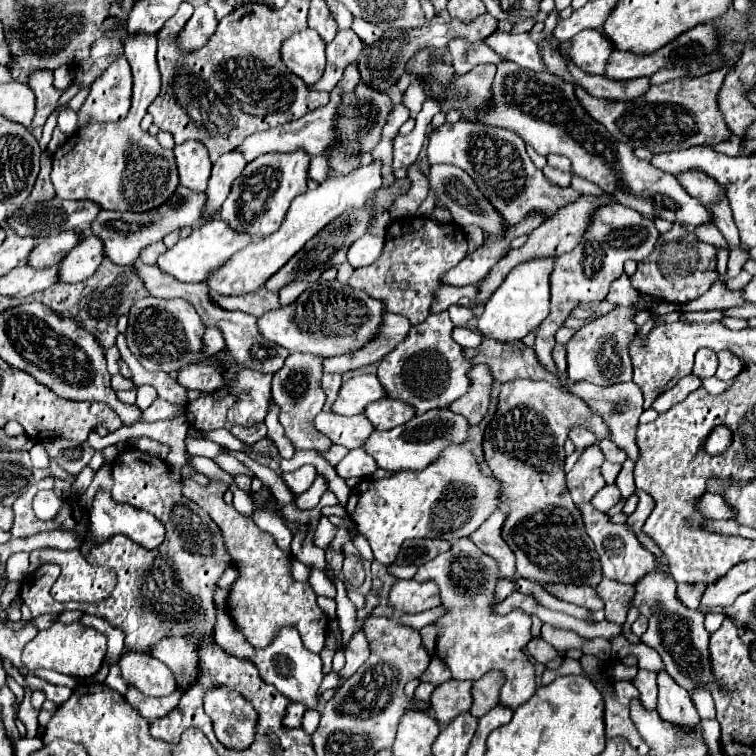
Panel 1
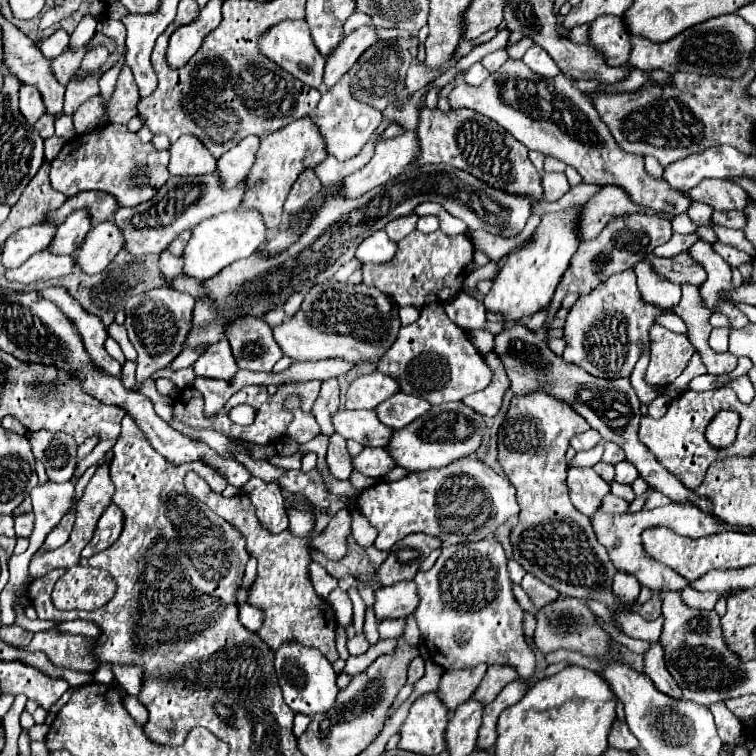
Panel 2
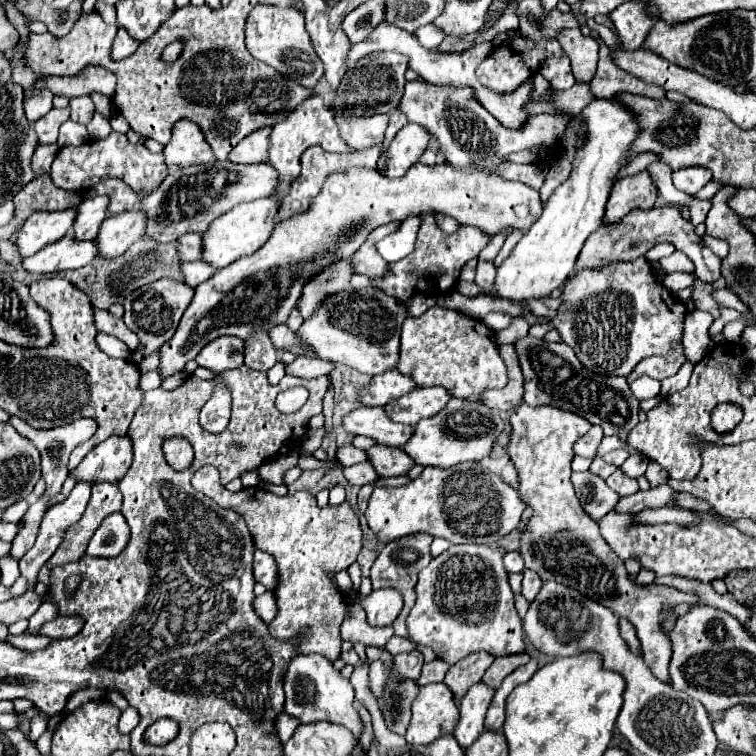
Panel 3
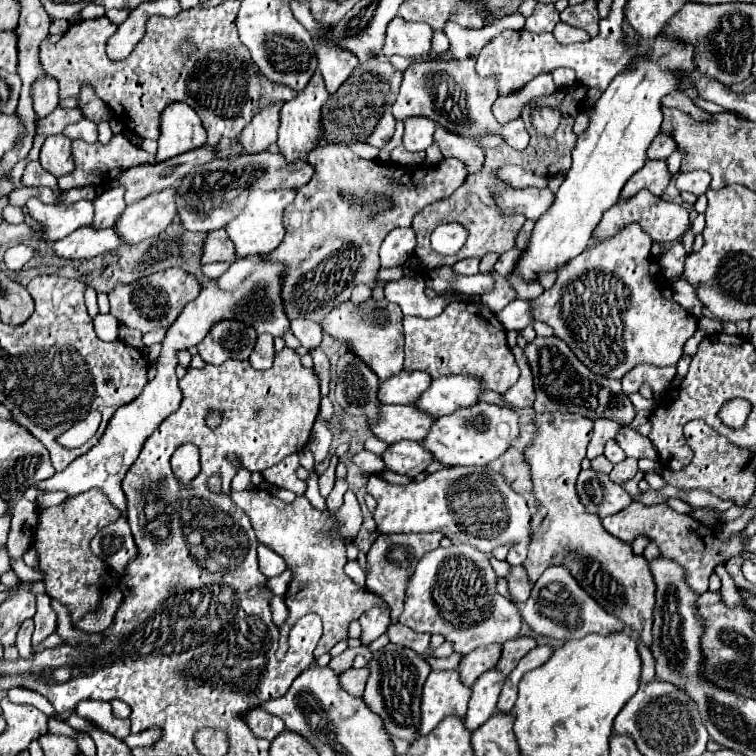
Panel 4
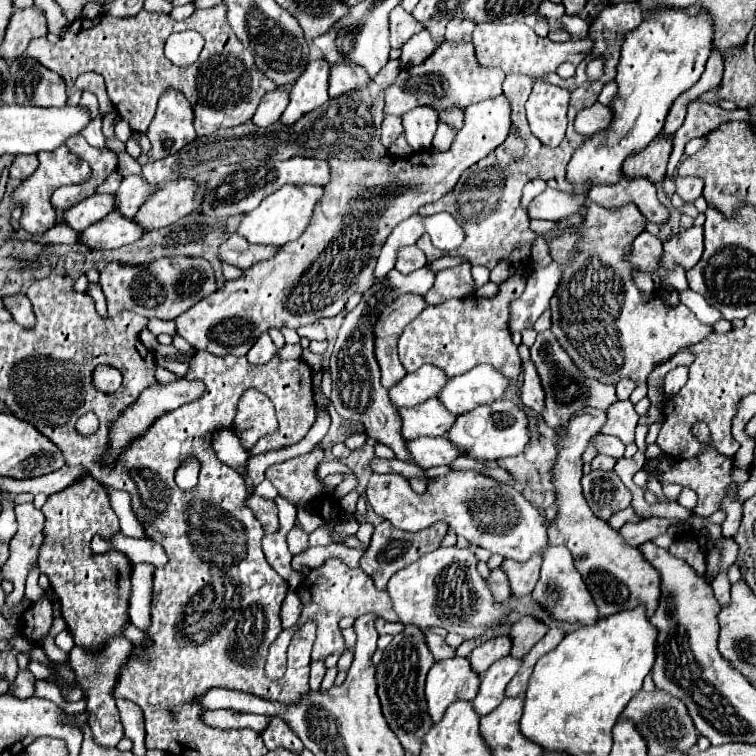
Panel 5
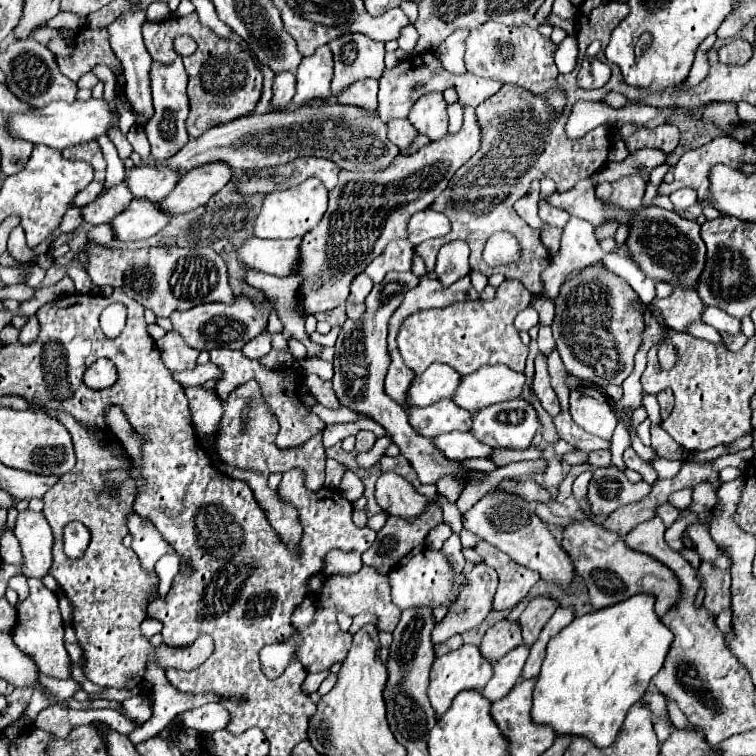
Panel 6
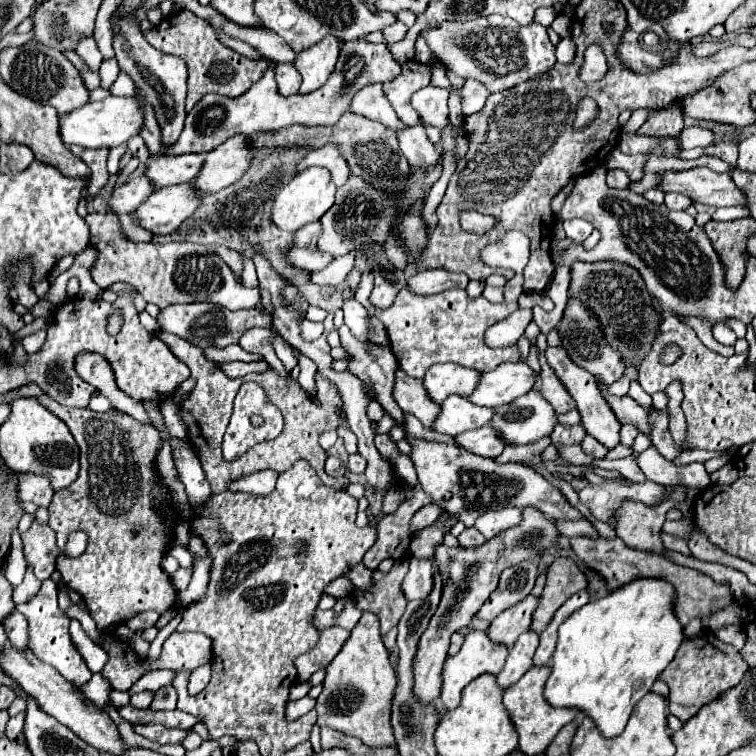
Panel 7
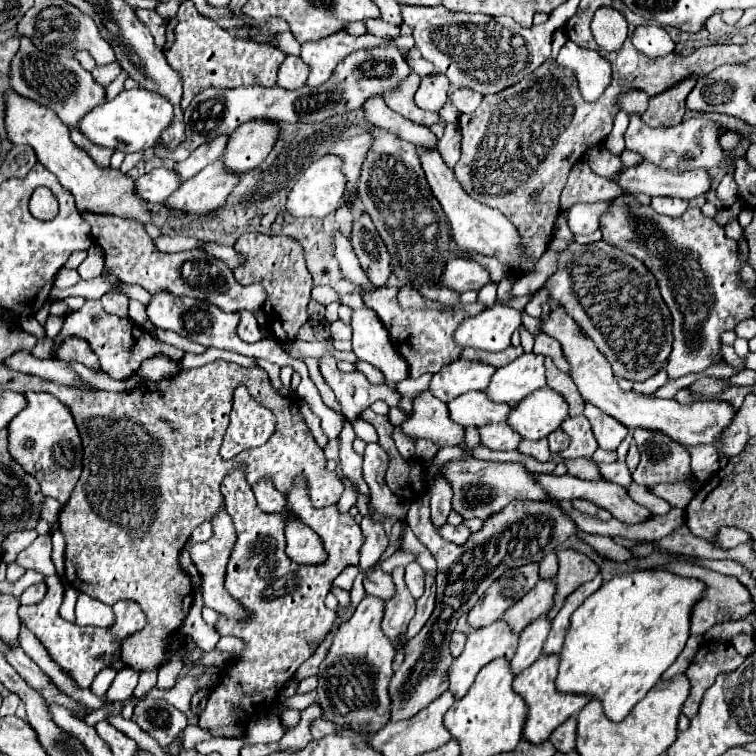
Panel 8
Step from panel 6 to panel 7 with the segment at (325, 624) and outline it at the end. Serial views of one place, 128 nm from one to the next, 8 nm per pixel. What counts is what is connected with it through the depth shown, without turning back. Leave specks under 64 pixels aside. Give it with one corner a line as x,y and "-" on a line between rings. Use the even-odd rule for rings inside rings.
408,560
394,562
392,570
388,574
382,574
380,570
372,572
372,582
368,588
356,588
352,586
354,604
362,612
372,612
380,620
380,630
386,634
390,628
394,628
404,614
404,608
408,600
400,596
400,580
402,574
408,572
-
329,627
320,630
318,642
304,654
300,654
294,660
294,666
298,668
298,678
300,682
306,682
316,670
326,668
334,656
340,652
343,644
350,636
350,631
340,627

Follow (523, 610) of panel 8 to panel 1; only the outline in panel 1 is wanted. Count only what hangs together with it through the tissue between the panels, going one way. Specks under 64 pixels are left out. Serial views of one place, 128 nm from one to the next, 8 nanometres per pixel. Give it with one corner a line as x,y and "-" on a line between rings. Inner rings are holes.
448,680
432,692
432,710
438,724
446,726
450,724
458,714
468,712
472,706
472,694
470,694
472,682
460,682
460,680

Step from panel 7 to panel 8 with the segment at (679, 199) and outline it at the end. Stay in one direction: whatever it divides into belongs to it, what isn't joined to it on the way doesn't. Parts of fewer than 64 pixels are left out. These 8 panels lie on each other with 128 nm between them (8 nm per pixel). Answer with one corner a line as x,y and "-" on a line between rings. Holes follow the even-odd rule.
658,196
658,198
652,198
652,204
650,204
656,212
660,214
666,214
666,216
682,216
682,212
688,208
688,200
684,198
668,198
668,196

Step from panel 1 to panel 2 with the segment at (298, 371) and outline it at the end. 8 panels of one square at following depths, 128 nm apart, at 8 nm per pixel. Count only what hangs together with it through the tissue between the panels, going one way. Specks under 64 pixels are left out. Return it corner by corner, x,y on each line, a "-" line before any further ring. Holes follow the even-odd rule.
306,412
296,414
294,420
286,428
286,436
296,440
298,444
304,444
304,442
316,438
318,434
322,434
322,432
320,432
320,426
318,426
314,414
306,414
-
332,438
328,444
328,466
338,480
348,480
352,474
352,456
346,450
344,438

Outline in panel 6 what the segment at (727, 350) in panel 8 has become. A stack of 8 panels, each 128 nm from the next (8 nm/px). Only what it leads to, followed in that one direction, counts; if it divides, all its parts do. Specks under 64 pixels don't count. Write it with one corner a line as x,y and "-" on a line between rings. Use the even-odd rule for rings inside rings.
676,286
670,298
656,300
654,306
660,310
666,324
674,330
684,330
690,322
700,320
700,308
704,308
698,294
684,286

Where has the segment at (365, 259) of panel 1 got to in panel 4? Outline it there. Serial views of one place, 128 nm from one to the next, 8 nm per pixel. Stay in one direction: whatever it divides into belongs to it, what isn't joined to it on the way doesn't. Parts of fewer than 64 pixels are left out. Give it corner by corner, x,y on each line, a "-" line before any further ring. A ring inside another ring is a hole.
412,228
392,230
380,246
380,262
384,268
402,266
414,252
414,232

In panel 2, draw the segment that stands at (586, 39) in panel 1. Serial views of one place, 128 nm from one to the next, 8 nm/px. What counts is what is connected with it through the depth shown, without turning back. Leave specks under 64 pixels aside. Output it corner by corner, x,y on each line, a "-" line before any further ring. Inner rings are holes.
600,16
588,26
588,44
604,56
608,66
626,66
630,38
620,24
620,16

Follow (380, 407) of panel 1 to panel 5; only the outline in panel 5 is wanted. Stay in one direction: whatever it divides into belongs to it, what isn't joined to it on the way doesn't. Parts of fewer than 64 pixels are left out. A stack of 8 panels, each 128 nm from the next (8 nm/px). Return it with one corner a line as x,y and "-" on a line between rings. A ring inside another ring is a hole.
480,364
480,368
450,378
440,390
438,400
448,412
460,416
460,412
468,412
476,408
476,404
490,404
492,400
502,398
506,390
508,382
504,376
494,368
488,368
488,364

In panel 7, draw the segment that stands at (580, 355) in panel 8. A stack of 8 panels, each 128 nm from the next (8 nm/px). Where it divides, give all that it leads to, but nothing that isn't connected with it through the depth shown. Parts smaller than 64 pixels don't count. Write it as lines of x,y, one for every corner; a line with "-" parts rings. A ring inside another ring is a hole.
600,384
600,390
604,392
604,398
608,400
610,408
614,410
614,414
618,416
618,420
622,424
628,424
628,422
636,422
640,432
646,432
650,434
650,424
648,424
648,414
650,414
650,408
642,408
638,406
630,396
624,396
624,398
614,398
608,388
604,388
604,384

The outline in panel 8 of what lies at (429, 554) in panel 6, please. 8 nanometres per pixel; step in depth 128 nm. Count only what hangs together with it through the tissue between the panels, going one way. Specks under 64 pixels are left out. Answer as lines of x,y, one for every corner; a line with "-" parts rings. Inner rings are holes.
418,562
406,566
406,586
414,598
420,598
424,594
424,570

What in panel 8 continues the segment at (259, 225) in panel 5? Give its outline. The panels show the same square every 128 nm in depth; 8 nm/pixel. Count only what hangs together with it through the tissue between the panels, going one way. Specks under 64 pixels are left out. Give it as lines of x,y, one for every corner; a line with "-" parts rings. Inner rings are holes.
324,156
316,160
310,168
304,170
302,178
294,184
286,200
286,212
294,218
324,218
326,214
334,212
340,206
340,200
346,190
344,174
340,172
340,160
336,156

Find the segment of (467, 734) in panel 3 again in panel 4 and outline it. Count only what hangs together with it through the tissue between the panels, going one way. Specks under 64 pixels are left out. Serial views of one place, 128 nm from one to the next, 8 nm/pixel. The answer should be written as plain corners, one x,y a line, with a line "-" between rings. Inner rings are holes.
488,670
474,682
472,696
468,702
468,712
464,718
466,730
474,732
496,712
496,700
500,696
504,680
506,680
504,674
500,674
498,670

